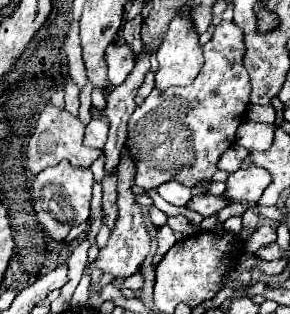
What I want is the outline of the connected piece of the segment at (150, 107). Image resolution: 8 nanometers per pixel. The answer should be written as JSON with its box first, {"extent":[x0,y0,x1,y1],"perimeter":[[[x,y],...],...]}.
{"extent":[128,21,250,189],"perimeter":[[[224,21],[216,27],[214,37],[210,43],[204,45],[204,67],[198,73],[198,77],[188,85],[188,87],[168,87],[164,91],[152,91],[150,97],[140,105],[140,115],[132,115],[130,123],[144,123],[144,115],[154,115],[156,119],[168,119],[168,123],[172,123],[172,127],[188,127],[188,155],[180,155],[180,159],[176,159],[176,155],[168,155],[168,159],[164,159],[164,155],[160,155],[160,147],[152,147],[152,155],[144,155],[144,151],[140,151],[140,147],[144,147],[144,143],[140,143],[140,135],[144,135],[144,127],[140,127],[140,131],[128,131],[128,145],[130,145],[130,153],[136,161],[136,185],[142,189],[156,189],[162,183],[170,181],[170,179],[178,179],[180,183],[194,187],[198,181],[202,179],[210,179],[216,173],[216,163],[220,159],[220,155],[230,149],[230,145],[236,139],[236,129],[242,123],[242,119],[246,117],[246,109],[250,105],[248,95],[250,95],[250,77],[248,71],[242,63],[244,59],[244,33],[242,29],[234,23],[234,21]]]}

